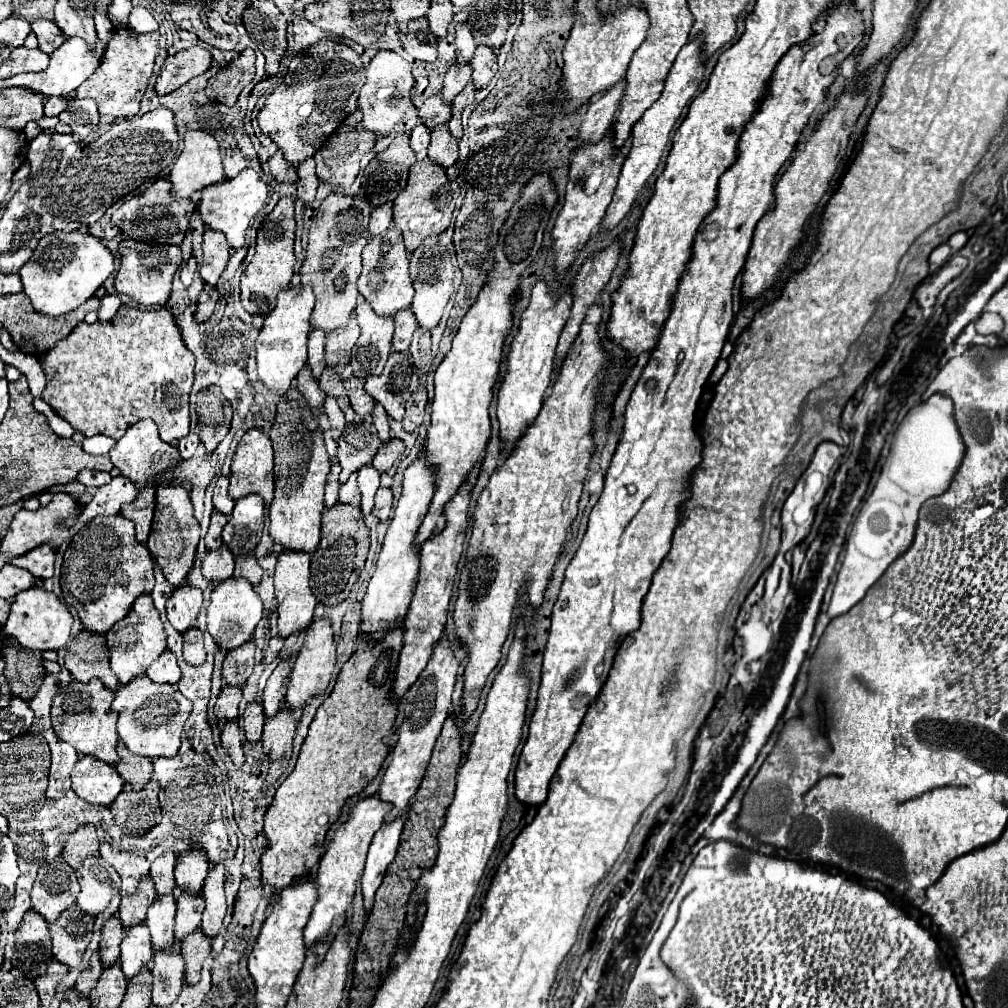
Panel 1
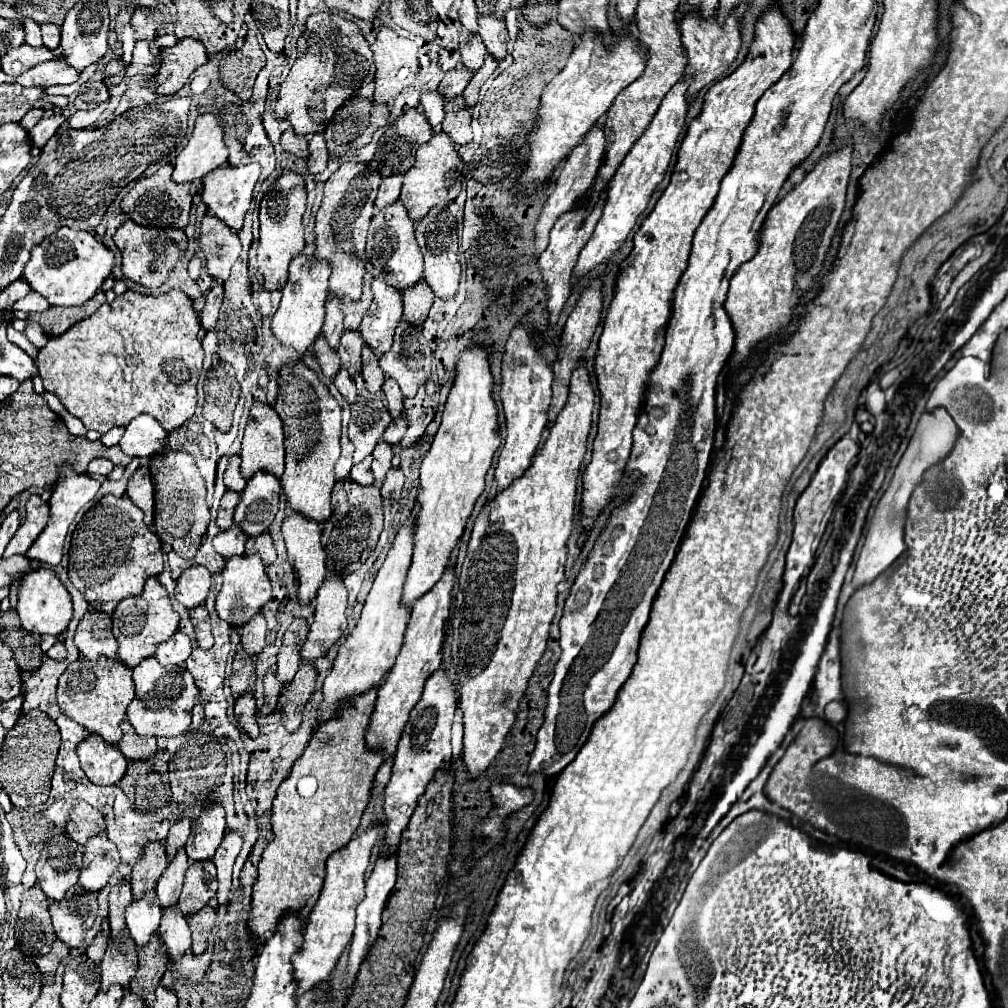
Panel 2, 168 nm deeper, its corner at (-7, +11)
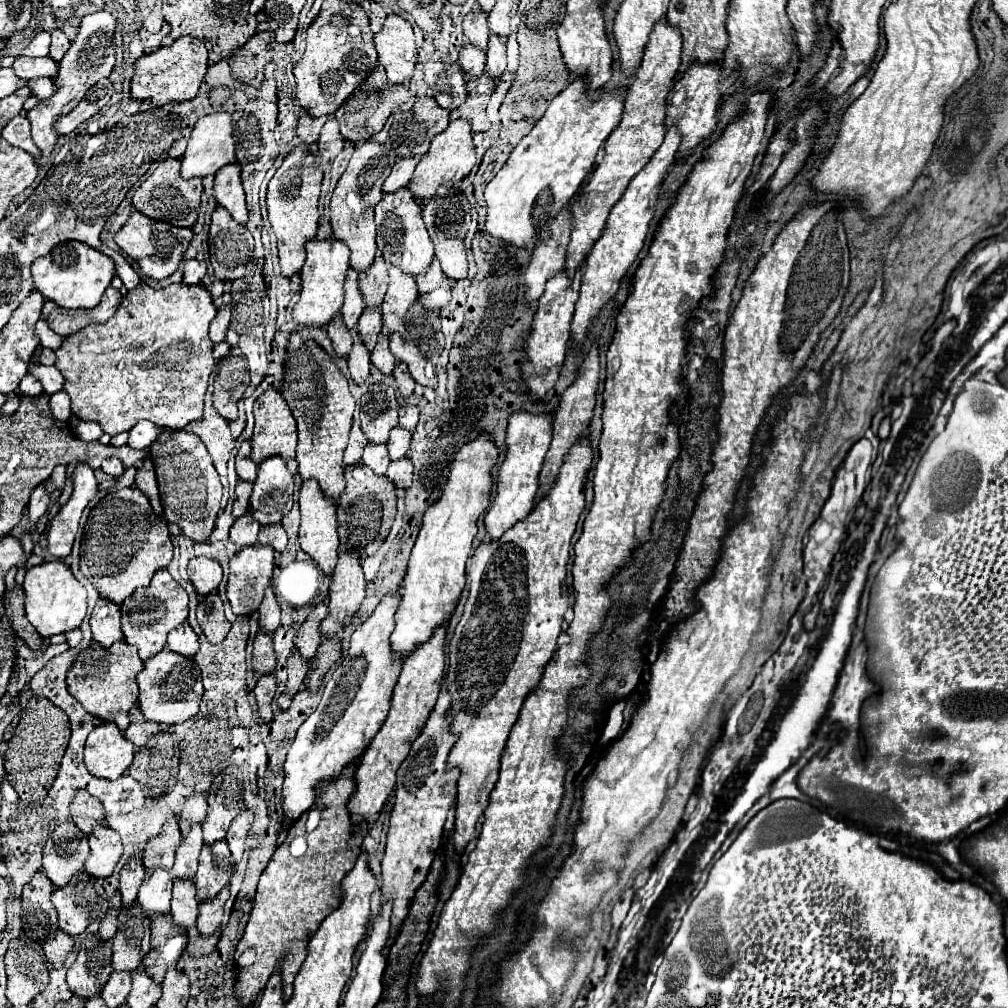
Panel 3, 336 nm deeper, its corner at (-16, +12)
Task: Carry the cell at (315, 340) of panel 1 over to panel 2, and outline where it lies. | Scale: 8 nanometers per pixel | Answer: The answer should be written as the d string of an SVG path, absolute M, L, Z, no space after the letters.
M329 298L325 306L325 322L323 322L323 336L331 348L339 346L339 338L343 334L343 312L341 312L341 300Z

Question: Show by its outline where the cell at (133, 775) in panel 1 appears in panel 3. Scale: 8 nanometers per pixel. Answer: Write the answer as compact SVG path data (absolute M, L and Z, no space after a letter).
M132 707L132 711L130 711L130 725L124 731L124 735L128 737L130 743L134 743L136 747L140 747L150 737L154 737L158 731L160 731L160 725L158 723L144 719L144 715L140 713L140 709L138 707Z

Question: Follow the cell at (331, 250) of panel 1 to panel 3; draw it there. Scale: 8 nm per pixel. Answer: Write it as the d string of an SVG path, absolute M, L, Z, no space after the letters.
M362 143L356 147L344 175L340 177L332 201L330 201L330 223L334 227L334 237L344 241L352 255L350 267L356 271L366 271L372 265L376 255L376 225L374 225L374 207L382 199L382 183L388 177L388 171L396 163L400 153L388 143Z

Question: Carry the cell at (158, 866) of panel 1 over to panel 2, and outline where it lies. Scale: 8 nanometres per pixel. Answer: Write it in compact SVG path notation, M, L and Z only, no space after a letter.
M183 818L183 820L179 820L179 822L175 822L175 824L171 826L169 836L167 836L167 840L165 840L165 852L167 852L167 858L169 858L169 860L171 860L171 858L177 854L177 850L187 842L187 838L189 838L189 826L191 826L191 822L189 822L187 818Z

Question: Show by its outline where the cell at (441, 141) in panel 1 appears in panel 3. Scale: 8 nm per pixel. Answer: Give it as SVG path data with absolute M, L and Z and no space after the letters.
M484 71L482 75L468 79L466 87L468 87L468 97L458 107L458 113L462 119L468 119L472 123L472 133L488 131L490 121L486 117L486 105L496 89L496 81L488 71Z

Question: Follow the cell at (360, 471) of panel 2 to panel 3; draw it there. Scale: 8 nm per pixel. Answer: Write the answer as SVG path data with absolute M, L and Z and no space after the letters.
M368 443L362 453L362 463L368 465L376 475L386 475L386 469L390 465L390 457L384 443Z

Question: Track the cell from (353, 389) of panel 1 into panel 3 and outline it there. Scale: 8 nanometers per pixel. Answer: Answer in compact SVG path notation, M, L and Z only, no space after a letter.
M384 333L378 337L378 341L376 341L374 349L372 349L372 363L384 375L390 375L392 369L394 369L394 365L396 365L396 359L394 359L394 355L388 349L388 335L384 335Z

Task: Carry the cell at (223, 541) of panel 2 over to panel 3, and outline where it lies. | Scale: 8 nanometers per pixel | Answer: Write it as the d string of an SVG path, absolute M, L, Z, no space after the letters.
M246 513L246 515L242 515L240 519L234 521L234 525L230 529L230 539L238 547L254 545L258 531L260 531L260 523L252 517L252 513Z

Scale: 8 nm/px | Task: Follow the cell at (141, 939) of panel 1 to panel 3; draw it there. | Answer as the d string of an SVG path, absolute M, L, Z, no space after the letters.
M156 869L152 875L144 877L138 891L138 901L148 915L168 913L170 897L172 897L172 875L168 869Z

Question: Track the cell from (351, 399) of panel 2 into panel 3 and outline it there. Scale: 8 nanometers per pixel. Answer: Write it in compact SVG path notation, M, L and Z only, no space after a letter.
M360 337L354 339L352 351L348 353L348 369L350 369L352 379L358 385L362 385L368 379L368 375L370 375L370 351L360 341Z

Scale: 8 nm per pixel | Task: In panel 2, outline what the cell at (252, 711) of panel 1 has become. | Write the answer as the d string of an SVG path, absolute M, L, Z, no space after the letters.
M269 672L269 674L263 678L263 688L265 688L265 704L261 706L259 714L261 714L261 716L267 716L267 714L271 714L271 712L277 708L277 698L279 698L279 692L281 692L283 684L275 678L273 672Z

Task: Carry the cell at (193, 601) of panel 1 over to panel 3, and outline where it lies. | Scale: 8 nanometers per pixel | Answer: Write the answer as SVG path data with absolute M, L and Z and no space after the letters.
M194 557L188 563L188 575L194 583L194 589L198 595L208 595L218 589L222 581L222 567L216 563L216 559L208 557Z

